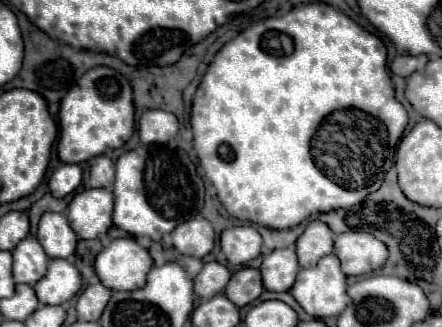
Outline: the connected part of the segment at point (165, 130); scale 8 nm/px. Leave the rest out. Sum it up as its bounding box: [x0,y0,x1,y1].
[138,110,178,144]

